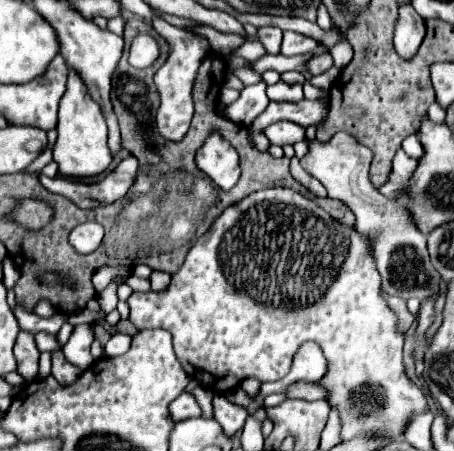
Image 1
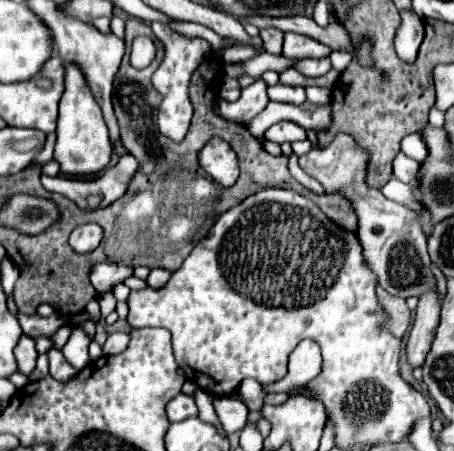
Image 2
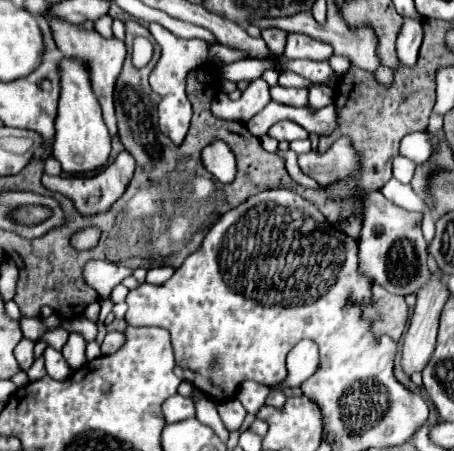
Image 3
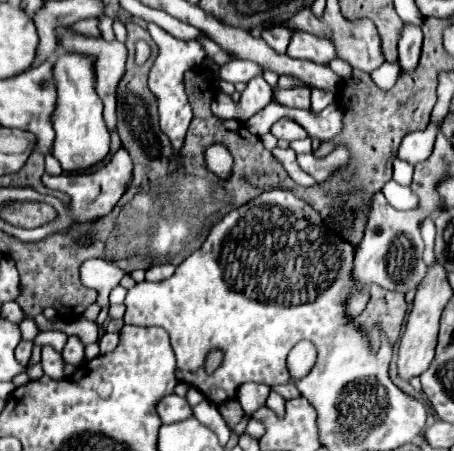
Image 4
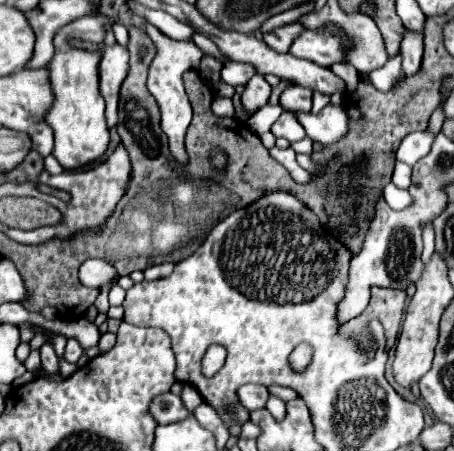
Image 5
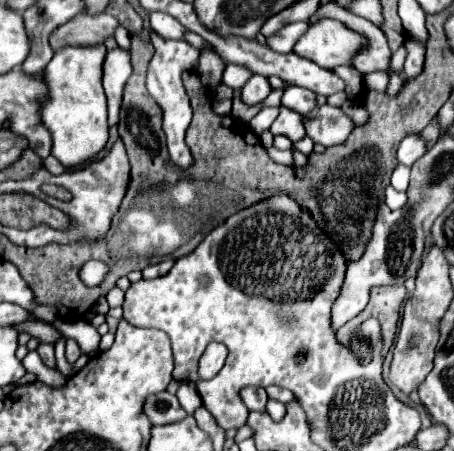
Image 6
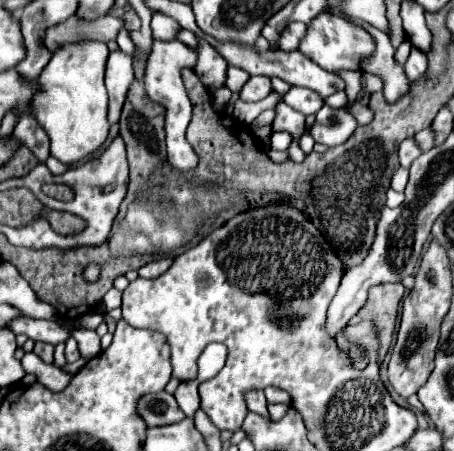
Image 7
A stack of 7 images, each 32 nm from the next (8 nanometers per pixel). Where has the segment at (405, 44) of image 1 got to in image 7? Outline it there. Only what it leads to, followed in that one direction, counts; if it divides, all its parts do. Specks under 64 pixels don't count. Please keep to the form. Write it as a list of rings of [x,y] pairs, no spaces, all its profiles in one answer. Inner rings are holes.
[[[412,50],[406,64],[404,64],[404,68],[408,72],[408,78],[412,82],[416,82],[418,78],[426,76],[426,72],[428,72],[428,58],[420,50]]]

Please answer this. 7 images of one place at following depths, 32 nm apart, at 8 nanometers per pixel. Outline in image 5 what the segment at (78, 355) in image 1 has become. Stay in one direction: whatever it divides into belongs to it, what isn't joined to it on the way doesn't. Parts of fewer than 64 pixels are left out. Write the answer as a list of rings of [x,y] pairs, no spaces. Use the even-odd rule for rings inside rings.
[[[70,338],[68,340],[68,344],[66,344],[66,352],[64,352],[64,356],[66,356],[66,360],[68,362],[72,362],[72,364],[76,364],[78,362],[78,358],[84,354],[84,350],[80,348],[80,344],[74,340],[74,338]]]

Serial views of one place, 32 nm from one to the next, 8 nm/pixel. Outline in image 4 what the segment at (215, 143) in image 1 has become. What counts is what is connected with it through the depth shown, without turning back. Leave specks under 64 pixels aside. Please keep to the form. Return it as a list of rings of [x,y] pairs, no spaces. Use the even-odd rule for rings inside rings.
[[[214,144],[208,148],[208,168],[210,172],[218,174],[222,180],[226,180],[232,172],[232,156],[230,152],[220,146],[220,144]]]

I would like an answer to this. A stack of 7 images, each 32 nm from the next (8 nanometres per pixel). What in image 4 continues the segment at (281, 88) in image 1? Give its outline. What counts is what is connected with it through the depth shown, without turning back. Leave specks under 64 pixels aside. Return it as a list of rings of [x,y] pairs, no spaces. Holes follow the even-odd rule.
[[[304,86],[280,90],[280,92],[276,94],[276,100],[278,100],[282,106],[288,106],[288,108],[308,110],[308,108],[310,108],[310,90],[304,88]]]

